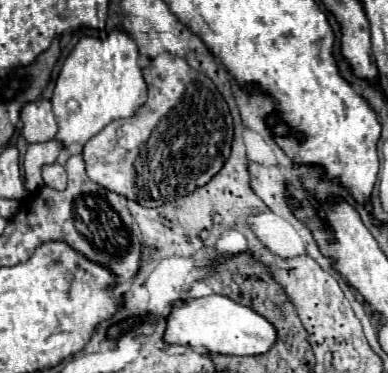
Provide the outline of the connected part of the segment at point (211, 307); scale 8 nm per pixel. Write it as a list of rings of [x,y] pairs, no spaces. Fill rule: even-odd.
[[[221,295],[187,299],[179,307],[173,305],[171,313],[167,315],[167,327],[163,335],[165,343],[177,343],[183,347],[205,347],[209,353],[221,355],[261,355],[271,349],[275,339],[275,327],[265,317]]]

